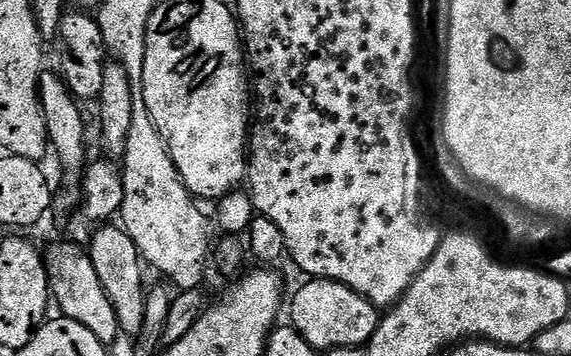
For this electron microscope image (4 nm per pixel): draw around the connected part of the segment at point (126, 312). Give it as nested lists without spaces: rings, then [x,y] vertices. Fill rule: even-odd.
[[[107,224],[100,227],[89,242],[89,253],[99,282],[103,284],[108,300],[115,310],[118,329],[129,338],[135,338],[143,326],[145,314],[146,287],[143,286],[143,261],[138,254],[138,248],[131,240],[128,231]]]

